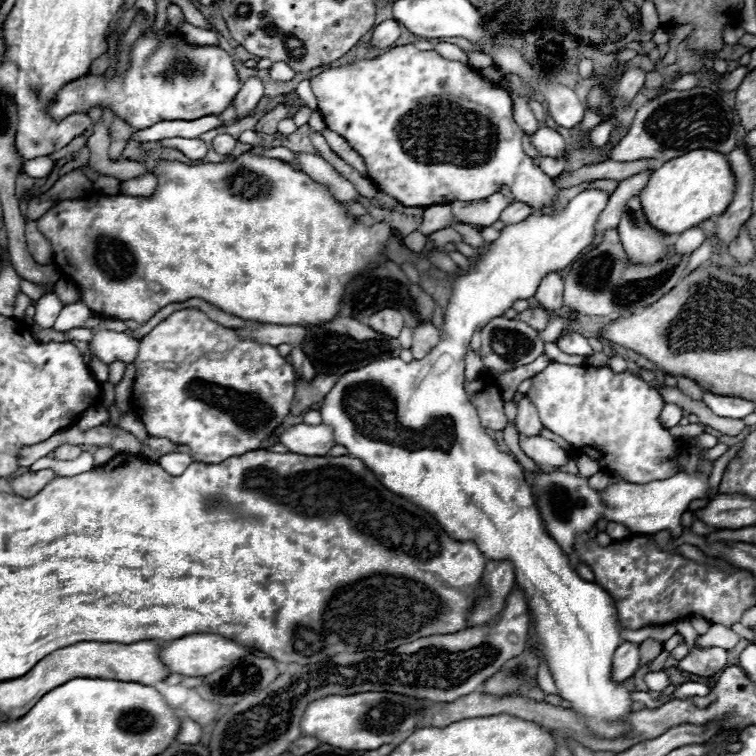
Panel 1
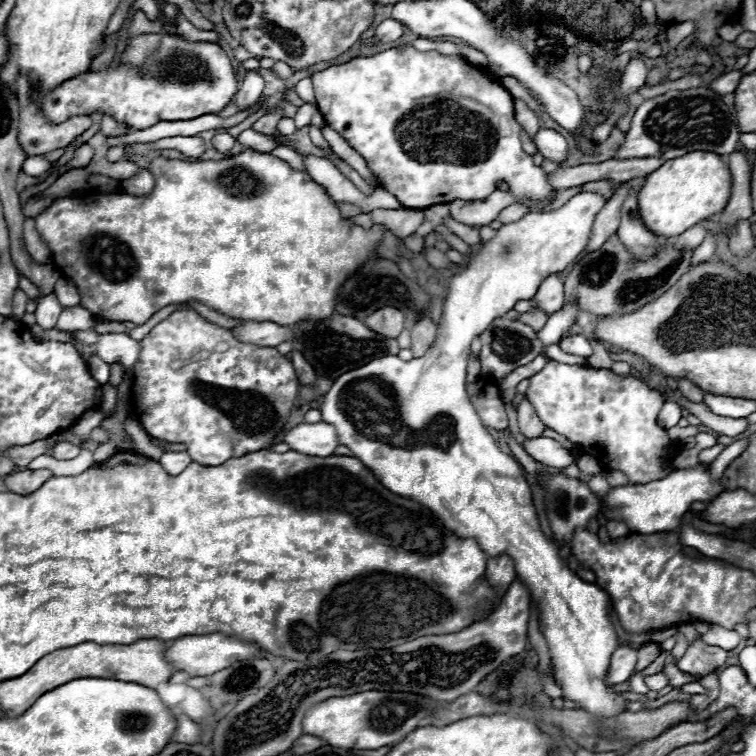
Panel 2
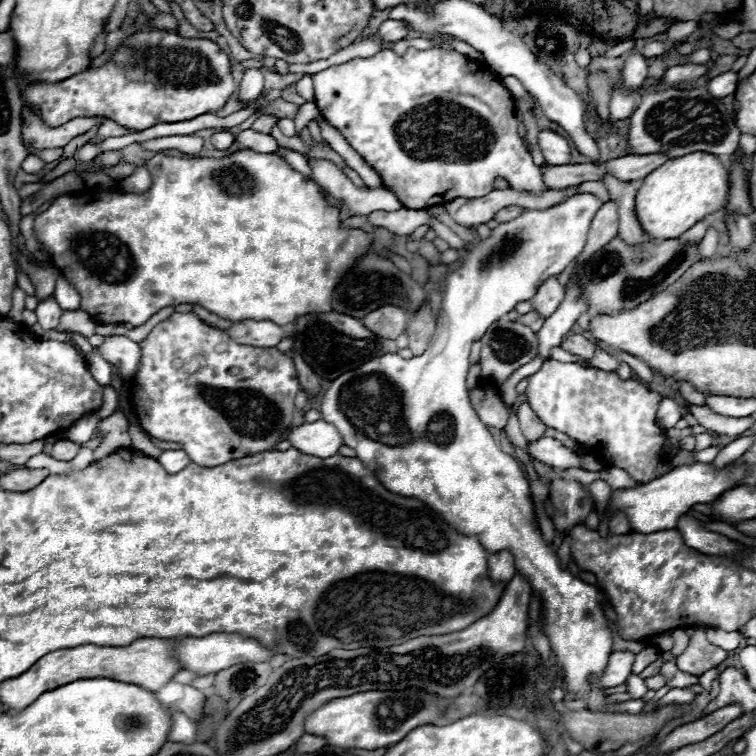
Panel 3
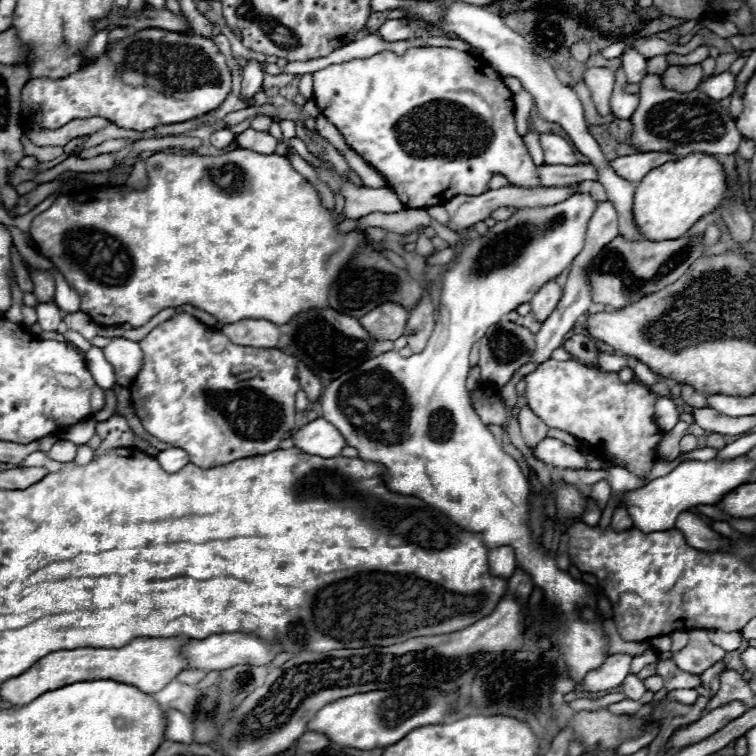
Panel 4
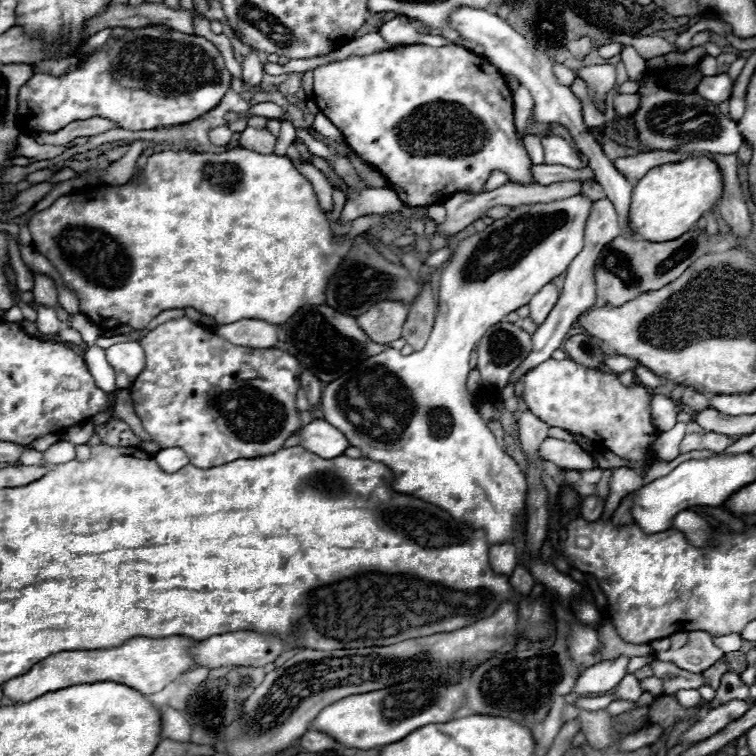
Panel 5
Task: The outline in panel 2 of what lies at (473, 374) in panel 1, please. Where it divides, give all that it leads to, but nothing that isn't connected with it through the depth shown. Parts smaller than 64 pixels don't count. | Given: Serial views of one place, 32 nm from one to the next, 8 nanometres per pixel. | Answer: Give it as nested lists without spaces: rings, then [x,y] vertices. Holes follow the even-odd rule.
[[[468,356],[468,370],[466,370],[466,380],[468,382],[476,382],[476,378],[480,376],[480,360],[476,356]]]

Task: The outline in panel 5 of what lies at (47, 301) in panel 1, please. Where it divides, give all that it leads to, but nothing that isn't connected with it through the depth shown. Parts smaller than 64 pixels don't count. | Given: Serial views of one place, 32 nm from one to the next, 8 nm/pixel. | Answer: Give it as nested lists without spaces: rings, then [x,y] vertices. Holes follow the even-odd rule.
[[[38,306],[38,330],[42,334],[58,334],[58,330],[62,328],[62,322],[58,320],[58,314],[54,308],[50,306]]]

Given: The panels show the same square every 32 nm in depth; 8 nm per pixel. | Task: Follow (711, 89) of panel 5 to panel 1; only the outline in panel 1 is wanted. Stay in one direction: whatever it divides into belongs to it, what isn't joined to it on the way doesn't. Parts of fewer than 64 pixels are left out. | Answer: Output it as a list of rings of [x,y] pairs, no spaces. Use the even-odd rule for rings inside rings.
[[[738,66],[734,72],[730,72],[728,76],[724,76],[722,80],[718,80],[718,88],[720,90],[728,90],[728,92],[736,90],[746,74],[748,74],[748,68],[746,66]]]

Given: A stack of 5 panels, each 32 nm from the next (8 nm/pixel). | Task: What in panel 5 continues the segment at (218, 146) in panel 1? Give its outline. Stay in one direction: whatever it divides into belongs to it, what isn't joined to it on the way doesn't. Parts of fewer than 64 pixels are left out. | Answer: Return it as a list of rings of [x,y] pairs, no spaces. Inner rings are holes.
[[[218,126],[218,128],[214,128],[214,130],[210,132],[210,142],[212,142],[214,146],[228,146],[232,134],[234,134],[234,132],[232,132],[228,126]]]

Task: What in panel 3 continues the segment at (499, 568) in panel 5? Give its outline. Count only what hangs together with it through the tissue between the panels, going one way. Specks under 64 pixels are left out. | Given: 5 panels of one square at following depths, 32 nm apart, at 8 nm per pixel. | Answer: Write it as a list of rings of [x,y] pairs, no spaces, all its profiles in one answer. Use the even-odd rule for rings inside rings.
[[[508,550],[488,556],[488,578],[492,582],[500,582],[506,586],[514,578],[514,574],[516,574],[514,558],[512,554],[508,554]]]

